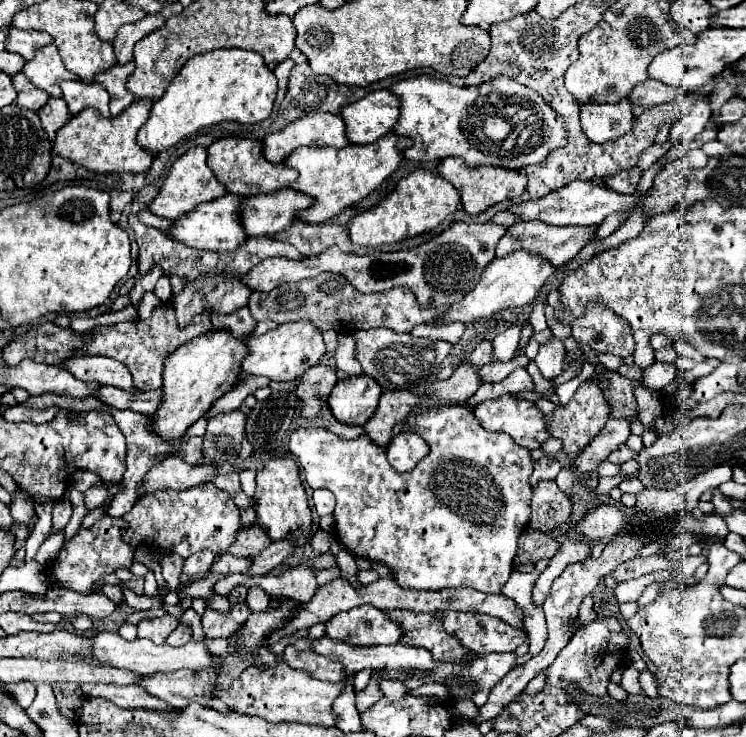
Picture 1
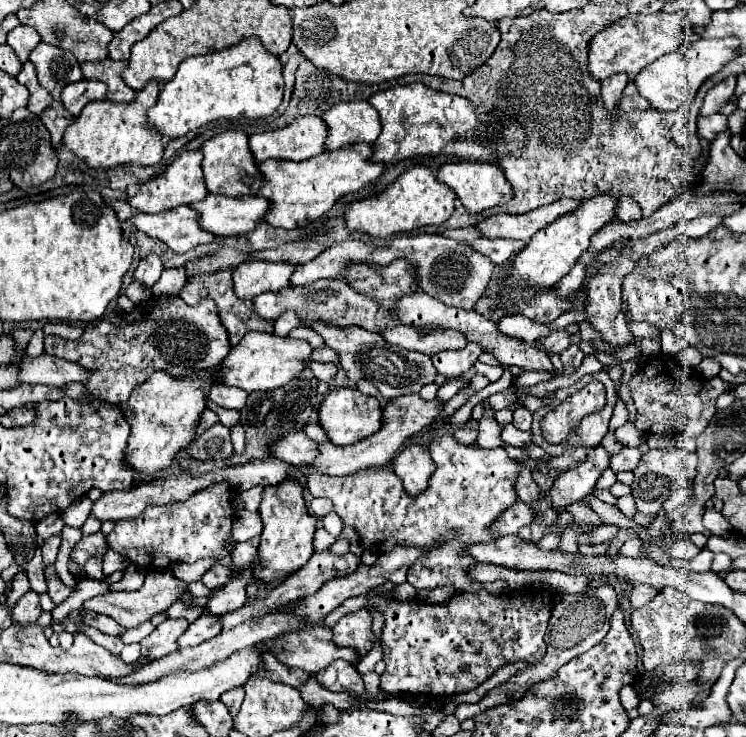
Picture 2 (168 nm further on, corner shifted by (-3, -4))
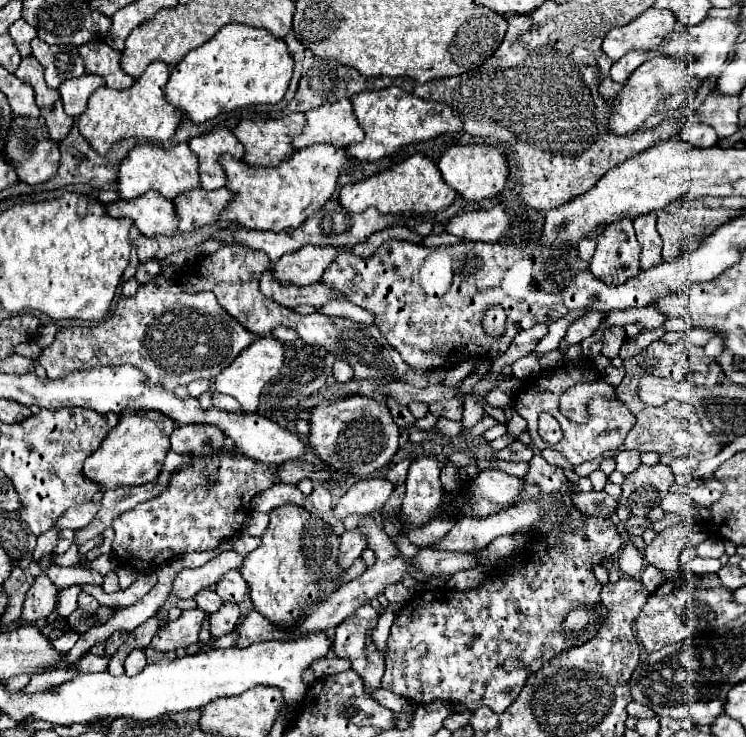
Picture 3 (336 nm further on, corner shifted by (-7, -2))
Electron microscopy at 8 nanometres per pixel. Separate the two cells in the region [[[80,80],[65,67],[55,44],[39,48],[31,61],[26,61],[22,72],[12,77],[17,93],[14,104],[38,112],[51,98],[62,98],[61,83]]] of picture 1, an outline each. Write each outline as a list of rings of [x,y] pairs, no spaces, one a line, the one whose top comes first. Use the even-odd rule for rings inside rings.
[[[55,44],[39,48],[31,61],[26,61],[23,74],[49,98],[62,98],[61,83],[65,80],[80,80],[77,74],[65,67]]]
[[[23,72],[14,75],[12,83],[17,93],[14,104],[23,109],[38,112],[50,99],[49,95],[43,89],[35,87]]]

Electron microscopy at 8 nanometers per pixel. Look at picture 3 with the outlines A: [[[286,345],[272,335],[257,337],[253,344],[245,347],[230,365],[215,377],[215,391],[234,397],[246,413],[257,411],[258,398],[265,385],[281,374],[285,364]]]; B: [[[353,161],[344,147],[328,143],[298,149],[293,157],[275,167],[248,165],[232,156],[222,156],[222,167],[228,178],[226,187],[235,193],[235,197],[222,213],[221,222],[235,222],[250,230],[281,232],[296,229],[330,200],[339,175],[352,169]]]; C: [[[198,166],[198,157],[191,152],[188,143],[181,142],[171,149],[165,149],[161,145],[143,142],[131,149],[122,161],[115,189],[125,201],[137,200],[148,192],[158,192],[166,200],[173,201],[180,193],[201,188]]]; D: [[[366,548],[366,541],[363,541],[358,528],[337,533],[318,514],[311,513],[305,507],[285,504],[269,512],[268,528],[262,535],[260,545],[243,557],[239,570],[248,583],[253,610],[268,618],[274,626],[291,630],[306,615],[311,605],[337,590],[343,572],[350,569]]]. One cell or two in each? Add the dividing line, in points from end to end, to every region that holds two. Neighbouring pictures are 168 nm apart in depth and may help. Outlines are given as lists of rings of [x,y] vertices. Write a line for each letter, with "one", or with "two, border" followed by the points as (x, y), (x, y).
A: one
B: one
C: one
D: two, border (340, 533), (338, 553), (334, 563), (342, 572)

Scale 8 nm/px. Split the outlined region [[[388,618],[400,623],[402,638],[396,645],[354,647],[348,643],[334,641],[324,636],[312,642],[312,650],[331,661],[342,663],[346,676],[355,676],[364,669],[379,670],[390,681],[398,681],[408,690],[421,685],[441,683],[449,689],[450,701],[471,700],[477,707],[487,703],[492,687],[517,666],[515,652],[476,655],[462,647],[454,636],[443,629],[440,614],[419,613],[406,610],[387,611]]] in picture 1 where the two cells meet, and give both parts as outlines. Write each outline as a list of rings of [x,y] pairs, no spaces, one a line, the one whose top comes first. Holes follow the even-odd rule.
[[[406,610],[387,611],[388,618],[400,623],[402,638],[400,643],[407,646],[423,647],[431,651],[440,662],[462,662],[474,653],[462,647],[454,636],[443,629],[440,614],[419,613]]]
[[[324,636],[322,639],[312,642],[312,650],[316,654],[323,655],[324,658],[342,663],[346,676],[355,676],[364,669],[379,670],[385,673],[387,680],[398,681],[408,690],[417,689],[427,683],[441,683],[449,689],[450,701],[467,699],[475,703],[477,707],[482,707],[487,703],[492,687],[495,687],[504,675],[518,667],[518,657],[515,652],[474,654],[472,657],[463,658],[462,662],[440,662],[439,659],[435,659],[431,651],[423,647],[407,646],[400,642],[396,645],[354,647]]]

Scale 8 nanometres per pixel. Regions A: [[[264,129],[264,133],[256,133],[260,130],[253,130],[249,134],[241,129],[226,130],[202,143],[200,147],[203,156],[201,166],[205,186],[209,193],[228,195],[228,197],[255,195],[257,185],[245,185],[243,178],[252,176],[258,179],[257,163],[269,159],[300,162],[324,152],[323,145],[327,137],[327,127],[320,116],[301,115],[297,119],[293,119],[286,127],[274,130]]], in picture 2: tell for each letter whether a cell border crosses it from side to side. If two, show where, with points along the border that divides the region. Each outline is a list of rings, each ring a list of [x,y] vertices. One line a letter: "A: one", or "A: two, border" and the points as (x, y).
A: two, border (248, 134), (248, 147), (256, 164)

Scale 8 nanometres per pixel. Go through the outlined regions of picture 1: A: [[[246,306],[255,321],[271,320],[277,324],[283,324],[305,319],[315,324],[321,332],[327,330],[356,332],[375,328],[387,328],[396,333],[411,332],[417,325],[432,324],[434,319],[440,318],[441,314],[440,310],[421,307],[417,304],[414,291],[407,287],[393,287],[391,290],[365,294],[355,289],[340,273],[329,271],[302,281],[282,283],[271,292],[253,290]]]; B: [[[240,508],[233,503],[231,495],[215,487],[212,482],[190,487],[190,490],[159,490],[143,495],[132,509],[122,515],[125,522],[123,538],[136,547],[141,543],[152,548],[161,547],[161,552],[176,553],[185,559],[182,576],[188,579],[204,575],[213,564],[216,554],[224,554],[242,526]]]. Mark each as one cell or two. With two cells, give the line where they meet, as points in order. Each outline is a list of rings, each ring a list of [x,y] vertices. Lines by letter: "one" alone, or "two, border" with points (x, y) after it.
A: one
B: two, border (216, 553), (213, 550), (201, 549), (190, 554), (185, 559)

